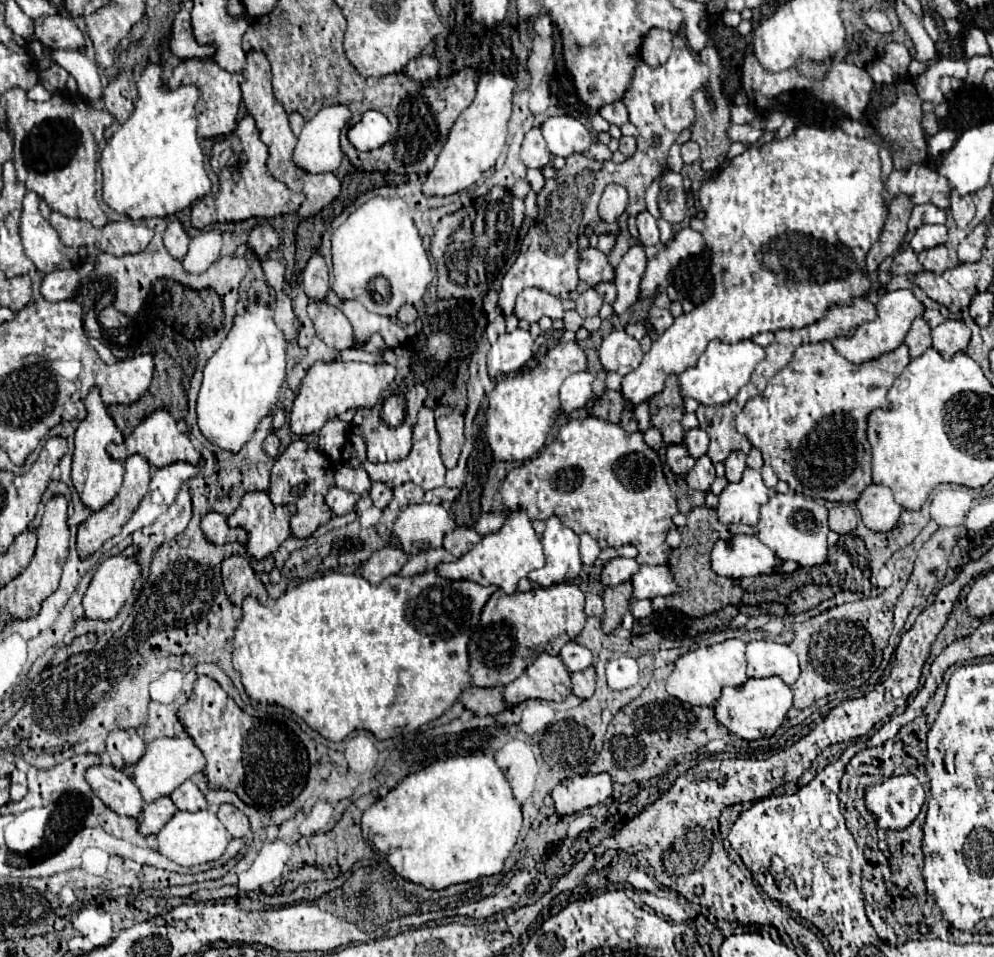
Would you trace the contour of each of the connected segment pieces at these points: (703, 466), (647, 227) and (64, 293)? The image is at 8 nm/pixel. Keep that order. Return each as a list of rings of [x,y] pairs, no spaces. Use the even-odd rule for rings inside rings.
[[[701,456],[695,466],[687,472],[687,484],[693,488],[693,490],[703,490],[707,492],[711,482],[715,480],[715,466],[713,462],[709,460],[709,456]]]
[[[645,210],[637,216],[637,230],[639,230],[639,240],[643,246],[657,246],[659,244],[659,228],[655,218]]]
[[[75,268],[55,270],[43,278],[41,296],[49,302],[69,300],[69,298],[73,298],[77,286],[79,286],[79,274]]]

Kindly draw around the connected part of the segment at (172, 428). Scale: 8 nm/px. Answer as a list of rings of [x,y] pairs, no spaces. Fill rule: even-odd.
[[[161,408],[161,410],[155,410],[149,418],[145,418],[129,438],[125,438],[123,444],[119,446],[109,446],[107,448],[107,454],[115,460],[127,460],[129,456],[133,454],[141,454],[151,466],[159,468],[159,466],[169,466],[171,462],[189,462],[189,464],[197,464],[199,462],[199,454],[195,452],[195,448],[191,446],[189,438],[185,434],[181,434],[177,430],[177,422],[171,418],[171,414]]]

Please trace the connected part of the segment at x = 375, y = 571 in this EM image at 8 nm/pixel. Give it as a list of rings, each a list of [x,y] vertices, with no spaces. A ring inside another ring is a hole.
[[[387,546],[383,550],[377,550],[365,564],[363,564],[363,576],[371,584],[383,582],[387,576],[397,574],[401,566],[407,562],[409,554],[405,554],[399,546]]]

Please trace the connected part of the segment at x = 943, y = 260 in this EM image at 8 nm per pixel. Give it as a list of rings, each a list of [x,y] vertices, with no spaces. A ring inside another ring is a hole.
[[[935,246],[935,248],[927,248],[923,252],[917,254],[919,262],[925,270],[935,272],[935,274],[943,274],[949,268],[949,254],[945,246]]]

